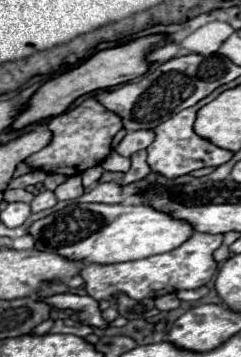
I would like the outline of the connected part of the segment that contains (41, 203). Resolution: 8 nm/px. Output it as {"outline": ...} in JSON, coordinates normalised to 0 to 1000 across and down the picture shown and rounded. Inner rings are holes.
{"outline":[[[183,529],[183,535],[166,535],[166,541],[141,552],[141,563],[124,569],[124,585],[133,585],[133,597],[158,597],[158,591],[183,591],[183,585],[224,580],[232,563],[241,563],[232,546],[224,546],[216,535]]]}

